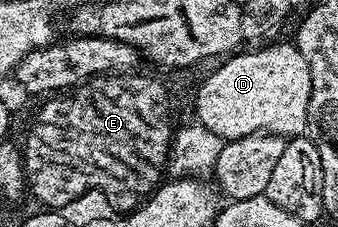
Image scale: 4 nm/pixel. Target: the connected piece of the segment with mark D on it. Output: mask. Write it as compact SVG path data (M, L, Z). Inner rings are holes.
M276 42L267 45L266 48L243 50L238 54L228 55L194 95L194 119L209 130L213 130L213 134L217 134L224 142L260 134L284 138L302 136L307 130L309 98L311 97L309 66L303 55L299 53L298 47L291 42Z

